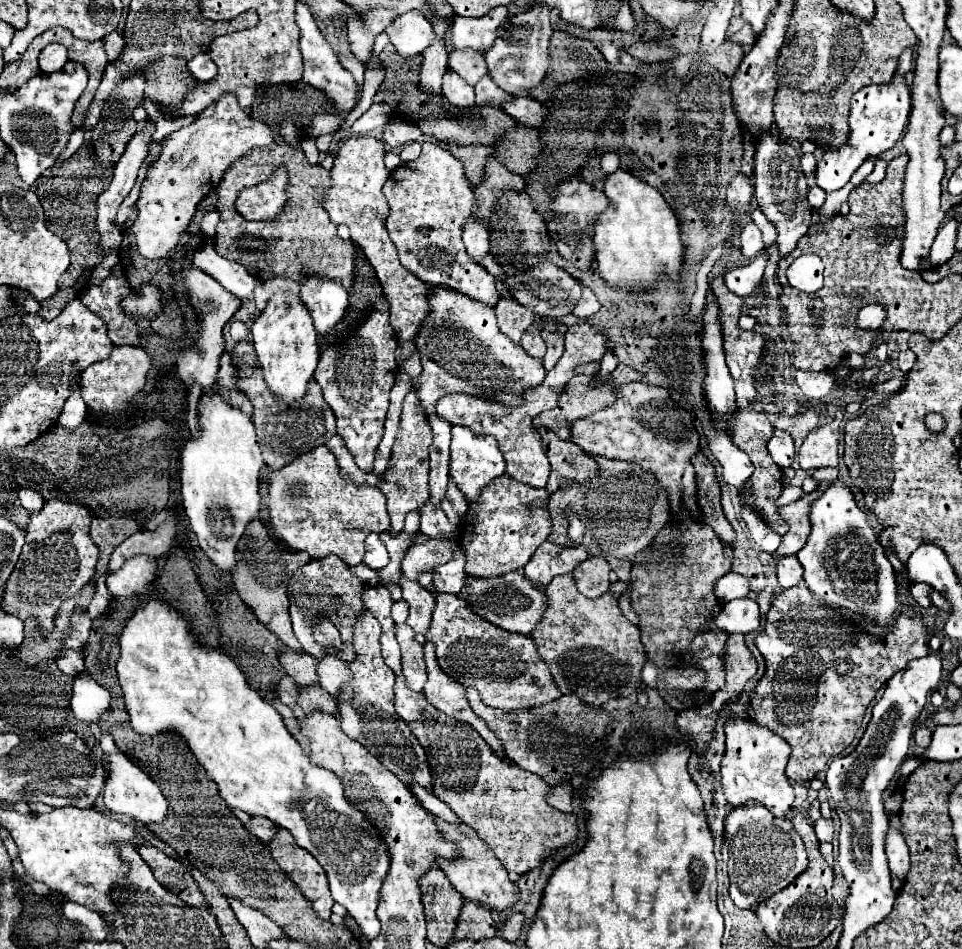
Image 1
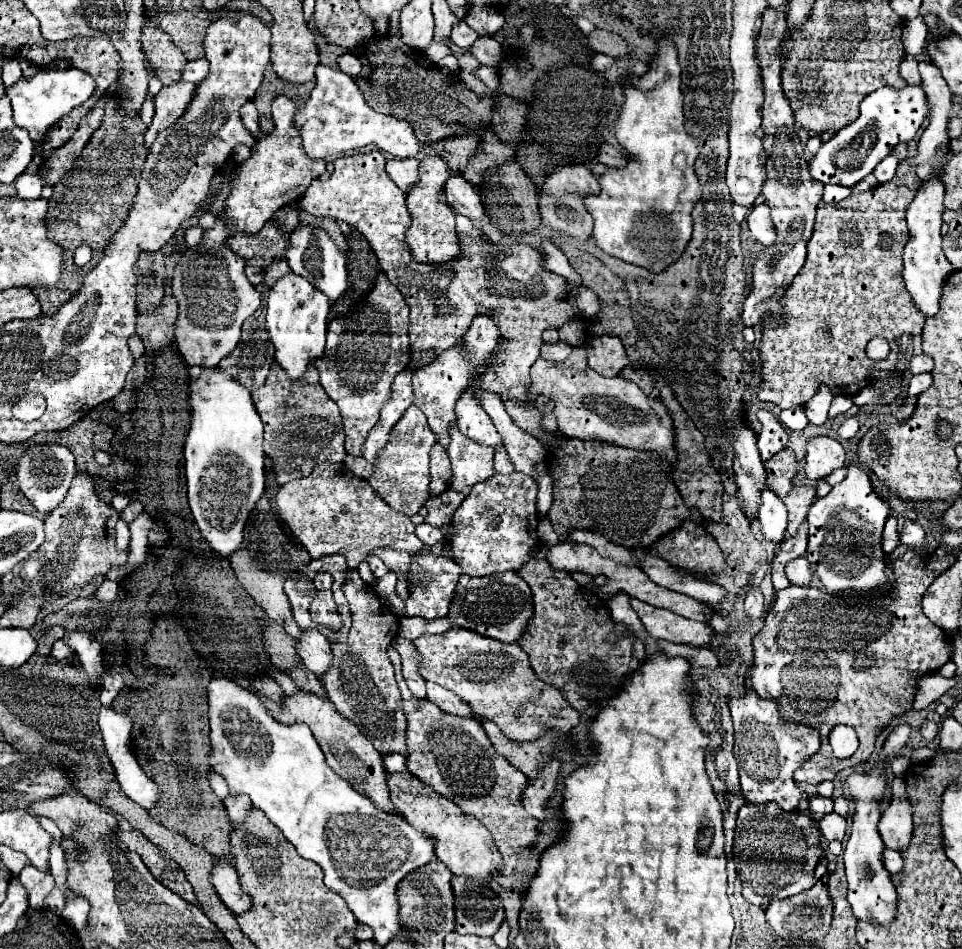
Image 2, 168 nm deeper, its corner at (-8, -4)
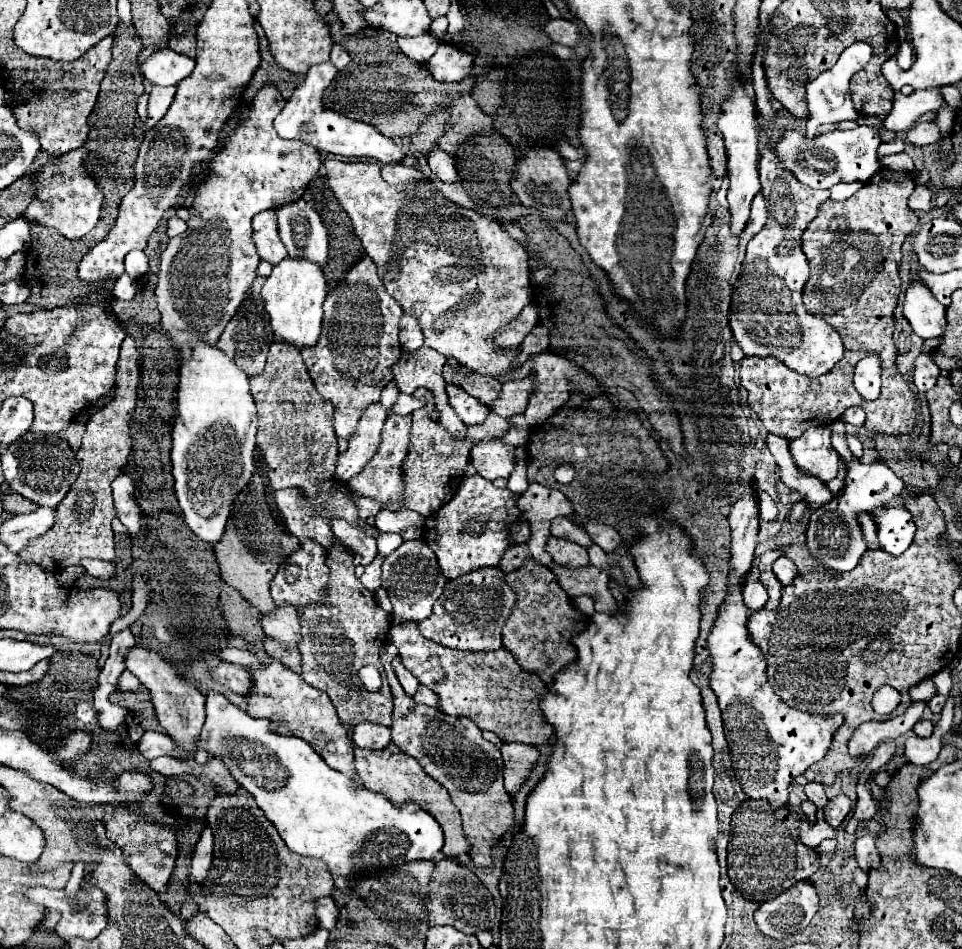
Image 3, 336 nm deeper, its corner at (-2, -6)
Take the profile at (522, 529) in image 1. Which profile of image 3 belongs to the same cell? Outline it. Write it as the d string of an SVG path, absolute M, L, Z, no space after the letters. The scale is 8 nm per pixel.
M479 474L465 478L457 494L425 520L425 544L437 554L443 574L453 580L483 566L499 566L503 552L511 546L511 526L521 518L517 500L521 494L495 488Z

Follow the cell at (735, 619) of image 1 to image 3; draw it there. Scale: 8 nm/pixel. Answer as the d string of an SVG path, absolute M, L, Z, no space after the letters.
M747 580L743 586L743 600L749 610L761 610L767 602L767 590L759 580Z

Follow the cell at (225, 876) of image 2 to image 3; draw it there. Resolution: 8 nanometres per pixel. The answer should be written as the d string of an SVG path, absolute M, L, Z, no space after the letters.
M209 828L203 830L193 860L191 860L191 876L197 884L203 884L213 868L213 834Z

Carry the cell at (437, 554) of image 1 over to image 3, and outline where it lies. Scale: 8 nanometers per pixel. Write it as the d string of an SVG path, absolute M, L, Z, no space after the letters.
M479 568L461 578L449 580L445 592L433 604L433 614L419 622L421 634L433 642L459 650L499 650L501 630L515 608L515 592L499 568Z

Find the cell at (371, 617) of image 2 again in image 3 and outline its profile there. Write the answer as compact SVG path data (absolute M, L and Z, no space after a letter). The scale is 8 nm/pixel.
M341 546L329 550L327 566L331 570L327 582L327 604L315 608L307 606L299 610L299 616L303 618L303 646L299 646L299 652L303 656L303 680L331 698L343 724L349 724L351 728L355 728L361 722L391 726L393 694L385 676L383 686L377 692L365 690L359 678L359 670L367 664L377 666L379 672L385 674L379 660L379 650L389 638L391 616L377 604L375 594L367 590L355 576L353 558Z

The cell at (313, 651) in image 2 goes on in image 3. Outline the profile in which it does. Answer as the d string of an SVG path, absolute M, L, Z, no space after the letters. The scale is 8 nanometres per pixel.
M293 606L277 608L271 616L263 616L261 624L263 624L263 630L269 638L273 638L285 646L291 646L291 648L299 646L301 620L299 620L299 614Z

